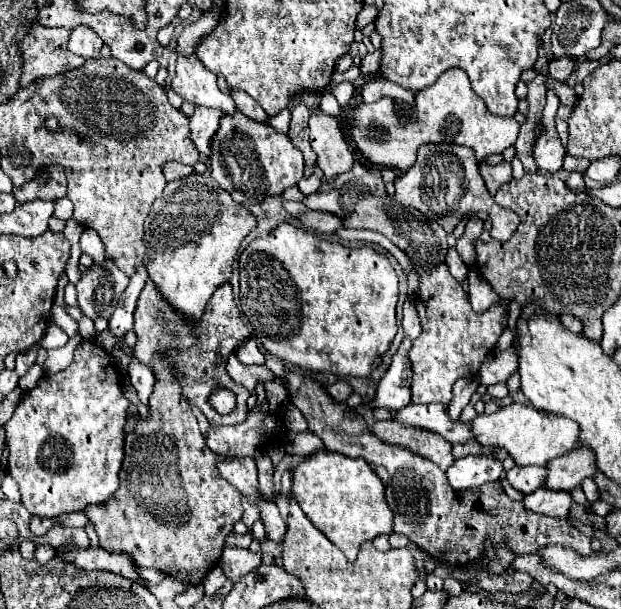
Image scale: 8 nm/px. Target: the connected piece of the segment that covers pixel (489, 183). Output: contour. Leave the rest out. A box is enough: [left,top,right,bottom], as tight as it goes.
[479,162,511,196]

